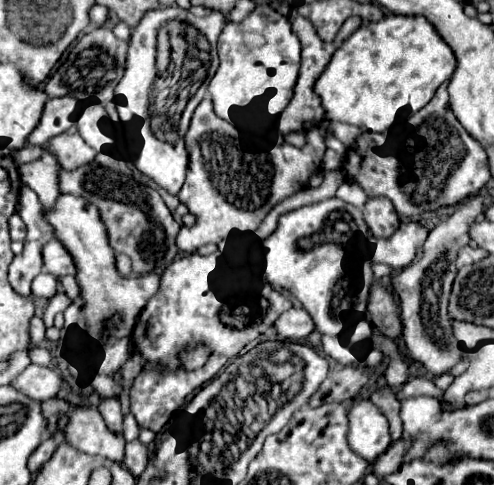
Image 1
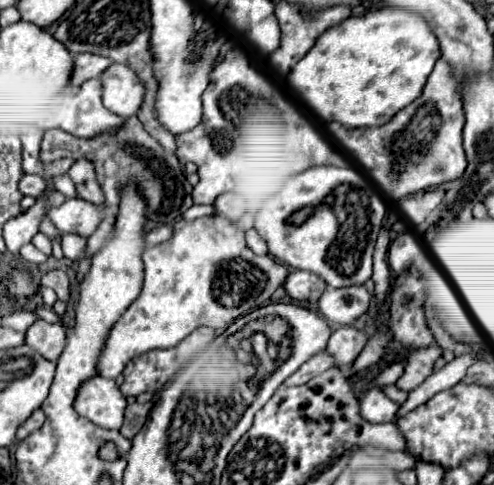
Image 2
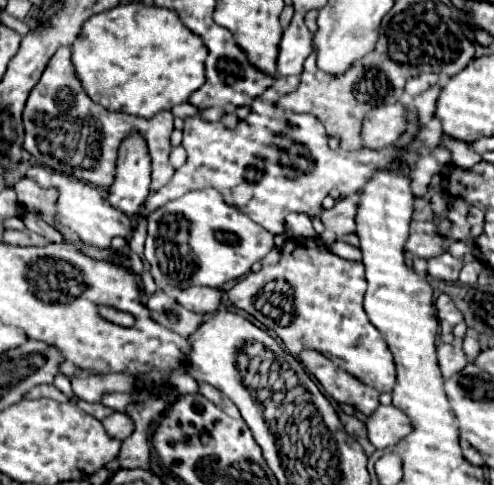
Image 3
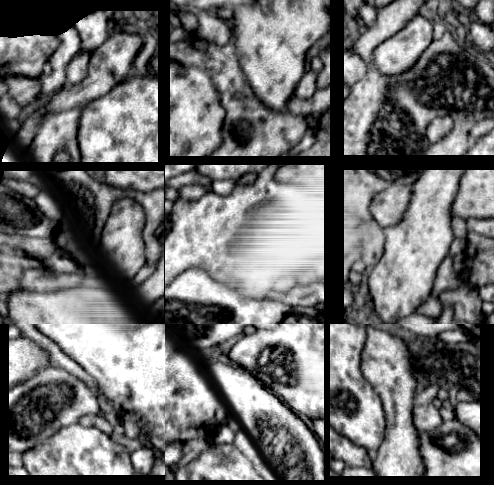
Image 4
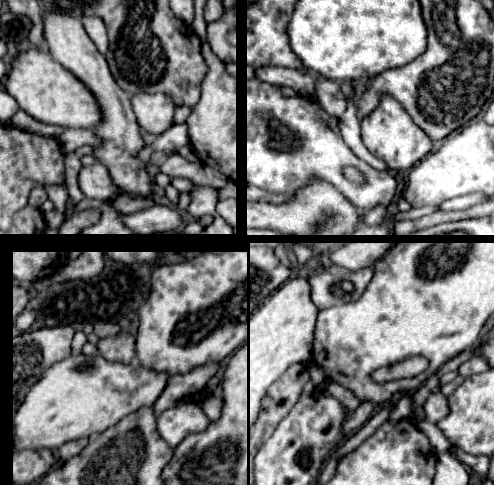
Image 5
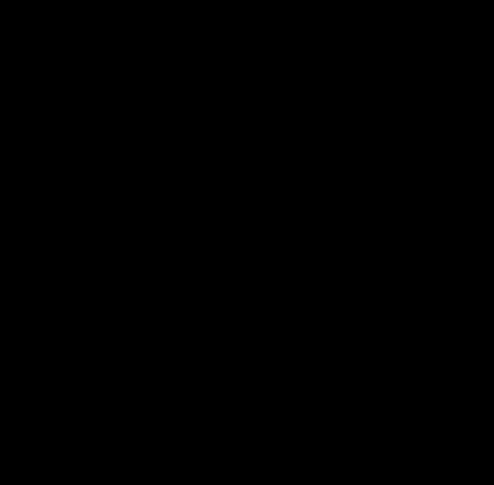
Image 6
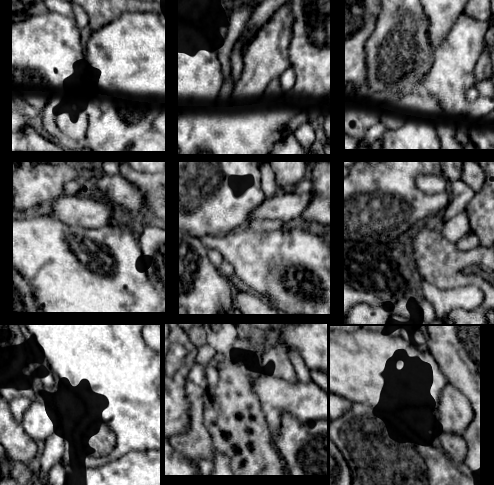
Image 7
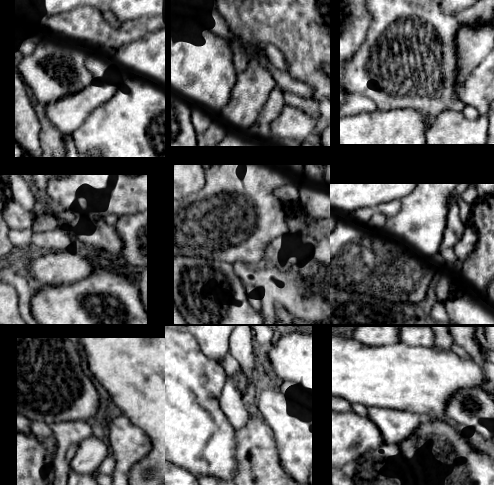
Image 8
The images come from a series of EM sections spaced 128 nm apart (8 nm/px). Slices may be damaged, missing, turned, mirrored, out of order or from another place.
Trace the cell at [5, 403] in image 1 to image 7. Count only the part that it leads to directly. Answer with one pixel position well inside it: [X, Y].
[370, 368]

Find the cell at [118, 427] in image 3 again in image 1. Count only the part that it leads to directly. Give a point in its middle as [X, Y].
[369, 437]

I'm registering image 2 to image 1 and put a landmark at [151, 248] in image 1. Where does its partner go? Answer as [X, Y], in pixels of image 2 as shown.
[154, 208]

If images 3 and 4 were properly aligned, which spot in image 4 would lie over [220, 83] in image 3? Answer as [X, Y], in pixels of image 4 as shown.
[231, 144]

